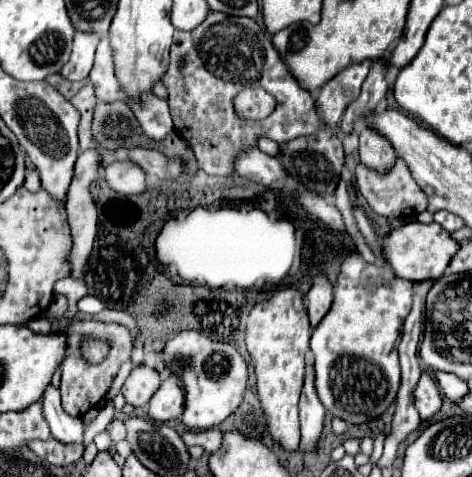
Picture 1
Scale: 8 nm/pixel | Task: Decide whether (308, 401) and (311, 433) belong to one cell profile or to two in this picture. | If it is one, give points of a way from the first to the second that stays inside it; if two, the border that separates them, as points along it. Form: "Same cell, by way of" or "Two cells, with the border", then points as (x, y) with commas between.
Same cell, by way of (312, 417)

